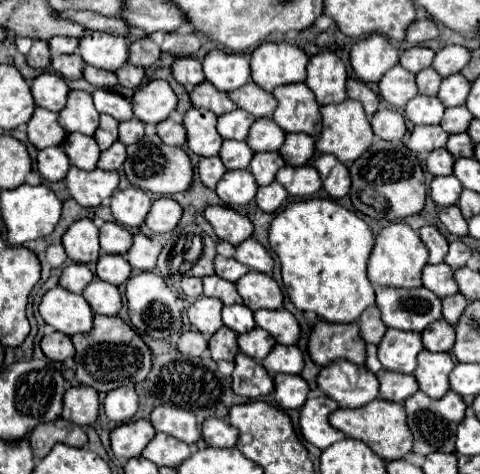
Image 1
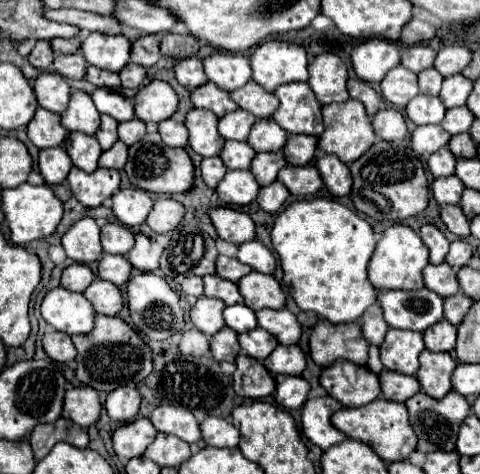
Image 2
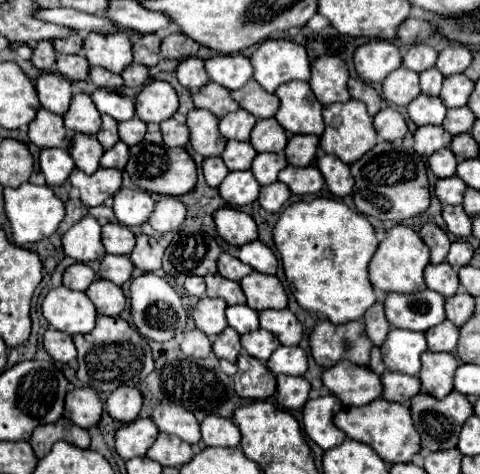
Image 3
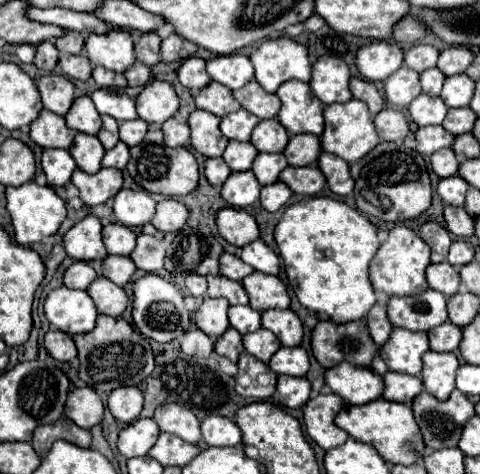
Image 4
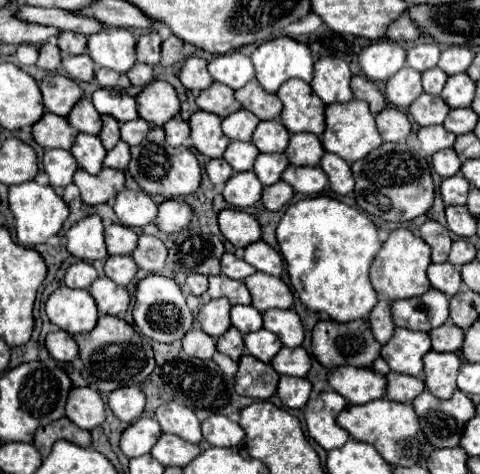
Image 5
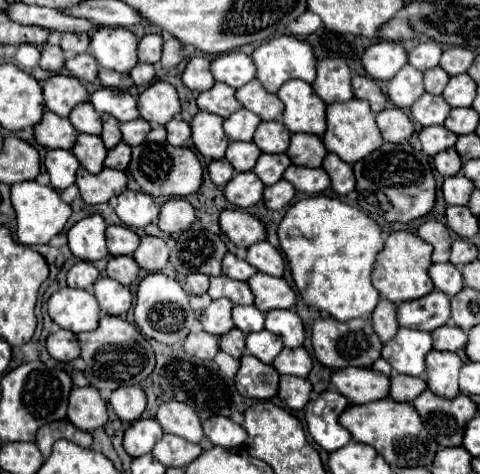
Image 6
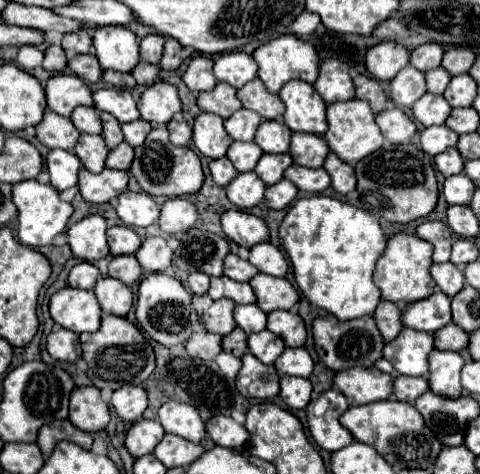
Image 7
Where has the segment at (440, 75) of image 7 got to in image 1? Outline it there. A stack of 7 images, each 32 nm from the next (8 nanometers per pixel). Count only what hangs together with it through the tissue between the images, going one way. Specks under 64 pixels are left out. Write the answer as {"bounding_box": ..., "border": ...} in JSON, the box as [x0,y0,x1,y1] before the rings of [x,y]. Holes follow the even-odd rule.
{"bounding_box":[416,68,442,96],"border":[[[424,68],[416,74],[416,84],[418,84],[418,92],[424,96],[436,96],[438,88],[440,88],[442,78],[438,76],[438,72],[434,68]]]}

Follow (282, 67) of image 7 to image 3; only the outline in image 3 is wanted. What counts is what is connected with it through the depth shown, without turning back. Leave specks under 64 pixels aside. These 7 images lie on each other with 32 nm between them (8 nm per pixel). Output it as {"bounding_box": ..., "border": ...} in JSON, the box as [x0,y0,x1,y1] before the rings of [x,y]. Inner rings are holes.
{"bounding_box":[252,40,310,92],"border":[[[266,40],[252,54],[254,80],[268,92],[290,80],[308,80],[310,62],[304,46],[292,40]]]}

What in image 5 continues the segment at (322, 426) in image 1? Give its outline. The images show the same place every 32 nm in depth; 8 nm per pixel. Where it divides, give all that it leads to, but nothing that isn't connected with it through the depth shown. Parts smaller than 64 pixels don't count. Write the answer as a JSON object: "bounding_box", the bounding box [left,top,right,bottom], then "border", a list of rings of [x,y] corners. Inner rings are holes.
{"bounding_box":[304,392,350,450],"border":[[[322,392],[316,396],[316,400],[312,398],[304,406],[304,418],[306,418],[310,438],[316,444],[320,444],[324,450],[344,446],[344,442],[350,438],[350,434],[336,424],[336,416],[346,406],[346,400],[336,392]],[[316,400],[322,402],[320,410],[314,408]]]}

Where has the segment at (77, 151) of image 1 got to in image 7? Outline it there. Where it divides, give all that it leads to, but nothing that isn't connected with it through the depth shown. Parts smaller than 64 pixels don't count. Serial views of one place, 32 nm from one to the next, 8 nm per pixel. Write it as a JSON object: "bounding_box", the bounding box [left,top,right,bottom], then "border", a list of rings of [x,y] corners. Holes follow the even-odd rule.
{"bounding_box":[74,134,108,174],"border":[[[80,134],[80,140],[74,148],[74,154],[80,158],[86,170],[98,174],[104,168],[104,160],[108,156],[108,148],[102,140],[102,136],[92,136],[92,134]]]}

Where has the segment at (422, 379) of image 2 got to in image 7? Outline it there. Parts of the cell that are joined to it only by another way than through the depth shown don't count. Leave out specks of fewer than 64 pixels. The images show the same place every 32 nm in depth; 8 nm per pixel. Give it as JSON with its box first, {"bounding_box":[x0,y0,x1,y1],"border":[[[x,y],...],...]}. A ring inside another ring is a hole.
{"bounding_box":[428,350,464,398],"border":[[[432,350],[428,356],[428,364],[430,364],[428,382],[434,394],[446,398],[456,398],[462,394],[460,370],[464,366],[464,360],[460,358],[458,352]]]}

